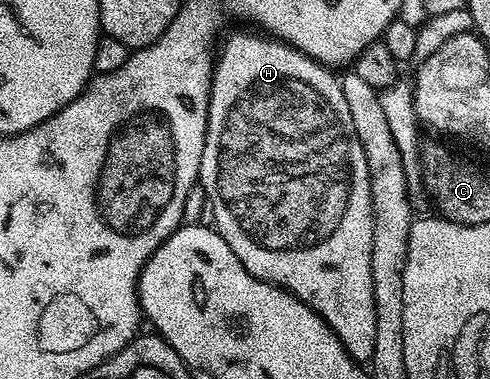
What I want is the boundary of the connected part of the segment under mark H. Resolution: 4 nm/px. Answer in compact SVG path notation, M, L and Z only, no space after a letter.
M264 32L252 33L256 34L230 35L225 40L224 47L222 42L215 55L198 185L204 192L210 214L212 210L211 221L214 223L214 229L220 233L222 240L226 240L226 244L230 244L234 256L242 260L246 272L250 272L258 280L289 290L315 314L322 316L322 320L338 336L338 340L355 362L371 363L374 352L374 276L370 272L370 260L376 225L372 215L371 180L366 155L362 150L358 132L354 130L353 117L350 116L349 105L346 104L340 87L340 78L329 67L316 62L302 51L295 50L279 38L273 38Z

